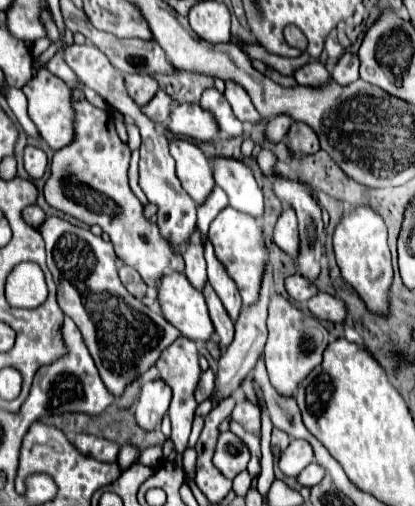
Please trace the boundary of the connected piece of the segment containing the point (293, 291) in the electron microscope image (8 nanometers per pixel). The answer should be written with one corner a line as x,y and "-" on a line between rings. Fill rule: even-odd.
293,274
285,280
285,288
289,292
289,296
301,304
305,304
309,298
313,298
313,294
317,294
317,286
315,282
309,282
307,278
301,278
301,274

